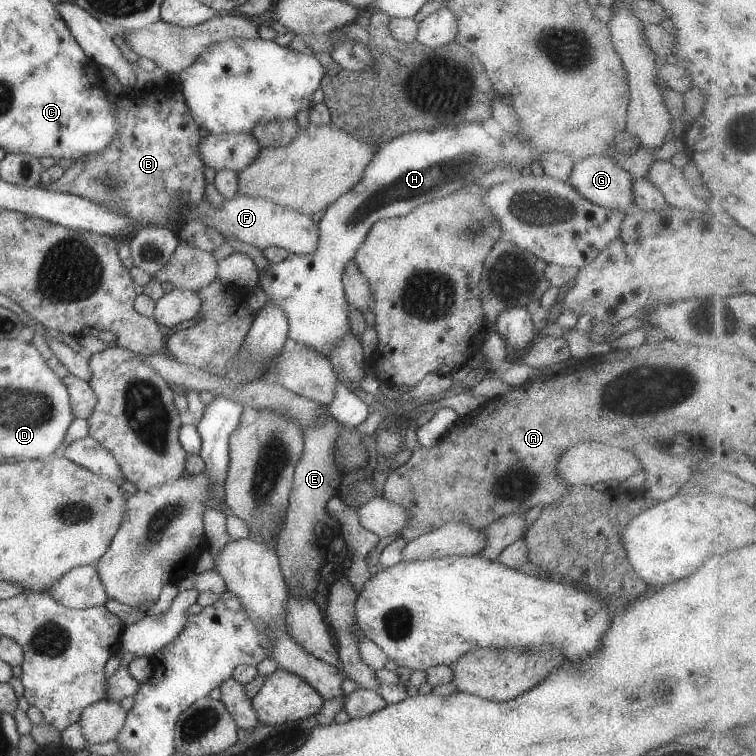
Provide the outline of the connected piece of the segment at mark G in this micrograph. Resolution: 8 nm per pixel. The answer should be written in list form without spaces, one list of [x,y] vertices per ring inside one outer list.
[[[609,154],[589,155],[574,162],[571,172],[564,180],[590,203],[626,214],[635,208],[632,202],[632,178],[627,171],[613,161]]]

